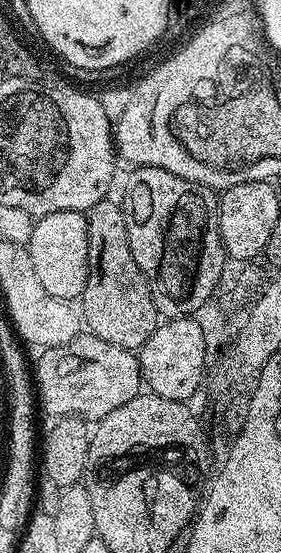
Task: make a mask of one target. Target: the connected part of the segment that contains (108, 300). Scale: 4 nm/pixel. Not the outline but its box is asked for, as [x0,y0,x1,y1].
[79,200,159,352]

